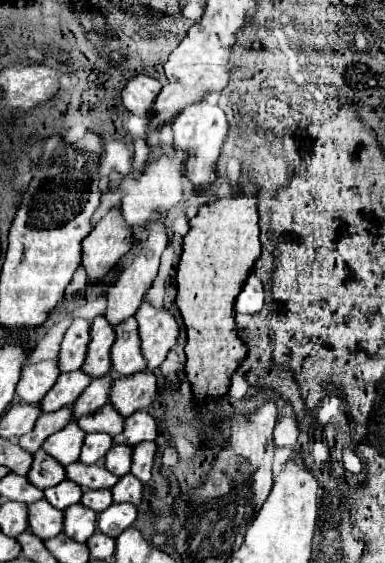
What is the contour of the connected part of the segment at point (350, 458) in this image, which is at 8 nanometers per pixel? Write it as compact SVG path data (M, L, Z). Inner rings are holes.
M344 449L344 467L352 473L360 473L362 471L362 461L358 459L358 455L350 449Z

